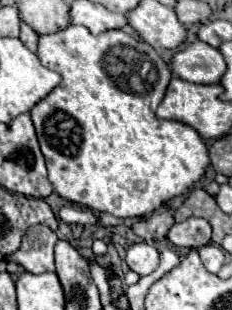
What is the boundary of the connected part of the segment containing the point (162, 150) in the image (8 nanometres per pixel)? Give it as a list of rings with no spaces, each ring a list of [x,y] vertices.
[[[69,25],[67,29],[59,31],[59,33],[53,33],[53,35],[41,35],[39,37],[39,49],[37,49],[37,57],[43,65],[55,69],[63,81],[61,85],[57,85],[45,99],[41,99],[33,109],[31,109],[31,119],[33,119],[33,125],[37,129],[37,137],[39,137],[39,145],[41,145],[41,151],[45,155],[45,161],[47,161],[47,169],[49,169],[49,181],[51,185],[55,187],[55,191],[67,199],[67,201],[73,201],[73,203],[79,203],[79,205],[85,205],[93,211],[101,211],[101,213],[111,213],[115,217],[121,217],[121,219],[141,219],[145,215],[151,215],[151,211],[157,211],[163,203],[169,203],[173,197],[179,197],[183,195],[185,191],[189,191],[207,171],[209,167],[209,153],[207,153],[207,145],[203,143],[201,135],[185,125],[185,123],[175,123],[175,121],[163,121],[155,115],[155,109],[159,107],[159,103],[163,101],[165,97],[165,91],[167,91],[167,85],[171,81],[171,69],[169,65],[155,53],[155,49],[147,43],[141,43],[141,41],[135,41],[131,35],[127,35],[125,31],[121,29],[111,29],[111,31],[105,31],[101,35],[91,35],[91,31],[87,31],[87,27],[83,25]]]

